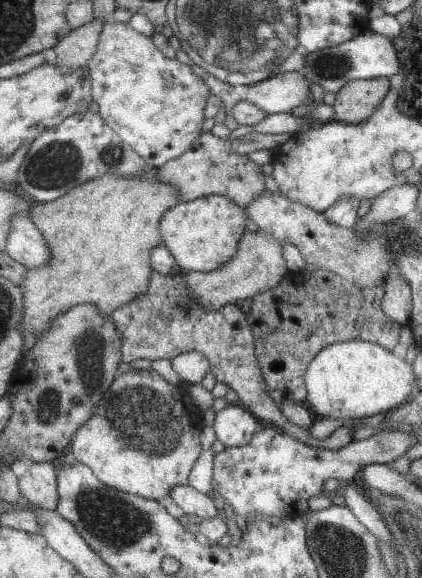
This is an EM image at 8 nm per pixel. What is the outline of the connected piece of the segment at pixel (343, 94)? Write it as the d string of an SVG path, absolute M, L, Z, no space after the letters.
M388 77L347 81L339 91L336 91L331 105L334 120L351 124L362 123L382 103L387 89Z

